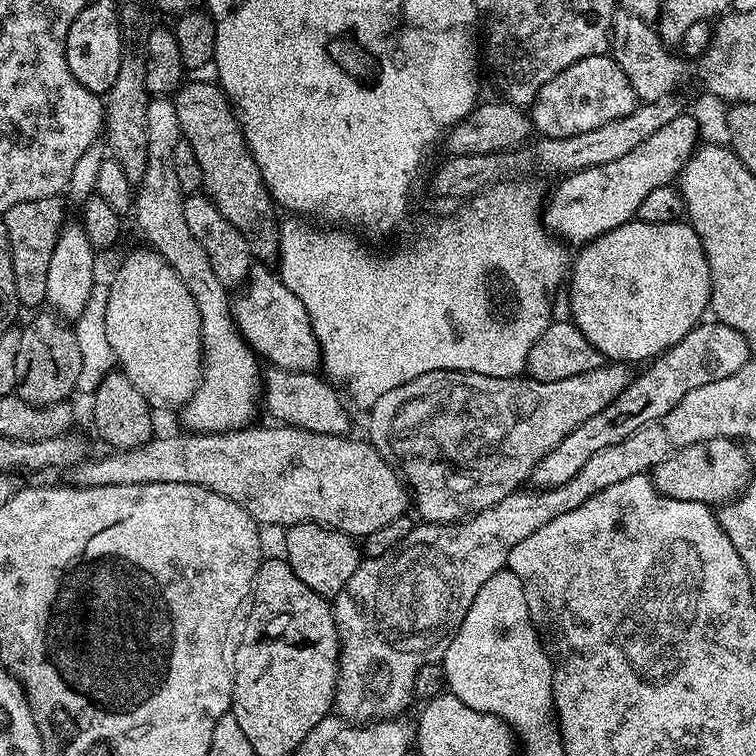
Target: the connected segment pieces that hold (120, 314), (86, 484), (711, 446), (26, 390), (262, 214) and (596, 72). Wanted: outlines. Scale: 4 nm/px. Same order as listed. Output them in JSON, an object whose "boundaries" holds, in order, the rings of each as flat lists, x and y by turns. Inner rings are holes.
{"boundaries":[[[141,246,132,252,120,264,112,284,107,285,108,301,106,302,106,338,110,342,110,350,114,350,119,371,134,382,138,394,146,398,146,402,154,410,173,408,179,410,190,402,194,390,200,381,202,353,200,351,200,315,198,306,194,306,194,297,182,278,174,274,174,266,166,262,151,248]],[[249,426,237,428,234,432,189,432,181,431,181,436,160,436,147,440,141,448,122,448,111,451,110,456,96,456,84,460,81,464,74,464,70,469,71,483,78,488,93,488,94,486,138,486,139,484,153,484,154,482,178,482,190,486,202,486,206,490,214,490,214,494,222,494,222,498,230,498,242,510,246,510,256,519,261,526,267,524,320,524,323,528,334,528,337,532,345,532,353,538,363,538,374,530,382,530,386,522,394,522,394,518,405,515,410,508,410,496,402,483,395,467,389,464,378,454,378,450,372,447,367,439,351,440,351,435,331,436,330,434,314,434,310,430,301,428,289,428,287,426,272,426,276,428,256,428]],[[726,436,682,446,682,450,670,454,670,458,658,462,658,466,652,469,652,484,663,496,678,498,682,502,723,506,735,500,754,476,753,461,748,459,747,451,739,446,735,439]],[[40,310,33,316,36,317,28,325,23,325,20,333,22,343,18,346,15,395,19,396,22,402,39,408,63,404,69,399,68,395,76,392,78,370,82,370,82,354,78,351,76,333,71,327,61,323,51,311]],[[188,80,180,85,178,91,174,96,174,103,178,110,178,122,180,123,180,135,187,142,190,147,194,150,195,156,198,158,198,166,202,166,202,174,204,175,204,187,203,191,212,199,214,206,218,206,218,210,222,210,222,218,226,218,226,222,230,222,230,226,234,226,239,232,248,239,248,247,251,248,253,257,260,262,268,262,264,260,275,261,280,251,280,230,278,227,278,215,277,209,272,203,272,197,268,194,268,187,262,182,262,176,258,170,258,166,254,162,254,158,250,154,248,149,248,143,246,138,242,134,240,129,240,121,236,118,236,113,232,110,232,103,228,101,228,95,225,94,223,88,220,87,219,83,210,81,192,81]],[[605,54,582,58,574,66,566,66,562,74,550,78,530,105,530,119,541,137,570,138,574,134,586,134,586,130,595,130,597,126,606,126,614,118,626,118,637,107,630,78,622,74,622,66,611,55]]]}

